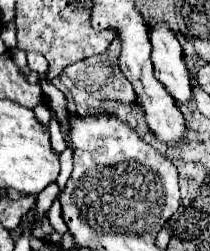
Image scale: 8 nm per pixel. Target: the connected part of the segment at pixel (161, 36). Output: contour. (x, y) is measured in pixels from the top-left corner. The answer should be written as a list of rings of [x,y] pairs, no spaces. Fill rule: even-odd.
[[[157,24],[149,32],[149,40],[153,46],[151,60],[157,80],[177,104],[189,104],[193,98],[193,80],[183,62],[183,48],[175,38],[175,32],[167,24]]]

